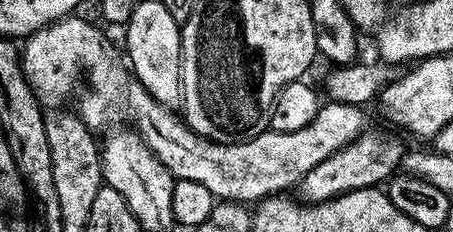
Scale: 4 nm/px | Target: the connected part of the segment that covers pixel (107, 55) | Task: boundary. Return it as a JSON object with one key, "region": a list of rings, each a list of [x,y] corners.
{"region":[[[77,18],[59,19],[39,29],[20,48],[21,69],[42,108],[61,109],[66,106],[65,99],[73,98],[78,117],[90,129],[109,129],[119,119],[129,118],[174,180],[199,181],[218,200],[253,205],[271,195],[288,192],[288,187],[296,188],[319,161],[327,161],[331,153],[339,153],[339,149],[366,134],[365,115],[361,112],[364,110],[360,106],[329,101],[315,113],[311,125],[295,129],[295,133],[266,129],[242,143],[213,143],[196,135],[176,110],[155,101],[132,70],[117,60],[100,29]]]}

